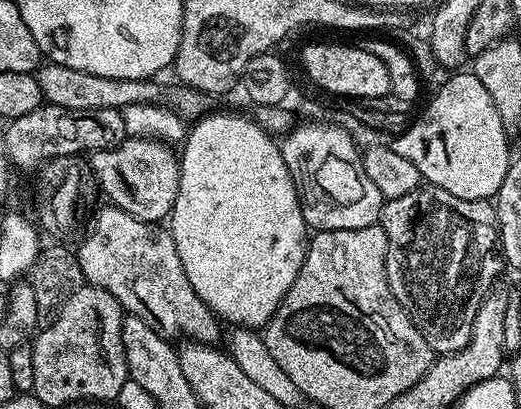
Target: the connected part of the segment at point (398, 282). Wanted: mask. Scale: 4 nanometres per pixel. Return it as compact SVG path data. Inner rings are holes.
M422 185L417 191L404 193L404 197L385 200L380 226L388 237L386 276L396 301L400 301L400 305L410 314L410 320L420 329L424 341L428 341L430 348L438 355L462 351L472 337L476 311L497 284L494 282L498 279L498 270L504 267L500 258L495 204L488 199L452 197L452 193L444 189Z

